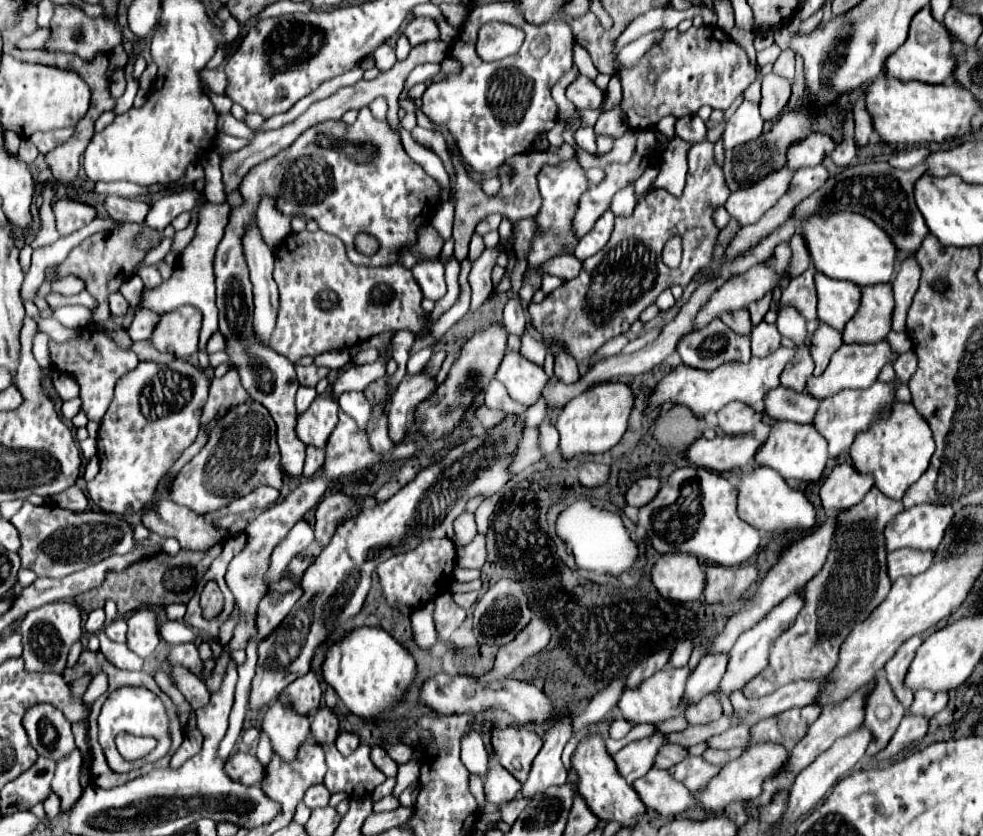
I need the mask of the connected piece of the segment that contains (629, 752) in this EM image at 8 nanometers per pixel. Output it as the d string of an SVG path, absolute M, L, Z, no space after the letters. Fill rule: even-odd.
M656 733L654 737L646 737L644 741L640 739L640 741L628 743L616 755L612 755L618 767L618 773L632 785L634 779L644 777L652 769L656 753L664 743L666 741L664 737L660 737L660 733Z

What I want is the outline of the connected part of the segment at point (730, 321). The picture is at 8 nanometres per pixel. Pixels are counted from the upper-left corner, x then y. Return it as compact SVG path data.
M736 311L736 313L724 315L722 321L724 321L734 333L740 333L740 335L750 335L750 331L752 331L752 323L750 323L750 313L748 313L748 311Z

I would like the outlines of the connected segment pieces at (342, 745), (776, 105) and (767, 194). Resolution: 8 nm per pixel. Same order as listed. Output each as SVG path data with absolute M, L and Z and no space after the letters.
M340 731L338 739L336 739L336 747L342 755L350 755L356 747L360 745L358 741L358 735L356 733L348 733L348 731Z
M766 75L762 81L760 113L764 119L774 119L790 99L790 81L780 75Z
M780 169L758 183L732 193L724 207L740 225L752 225L778 203L778 199L788 191L790 181L792 175L786 169Z

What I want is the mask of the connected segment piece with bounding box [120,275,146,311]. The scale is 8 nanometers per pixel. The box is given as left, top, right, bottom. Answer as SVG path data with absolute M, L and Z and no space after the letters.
M132 275L122 287L120 287L120 293L126 297L126 301L130 303L130 307L132 309L142 309L140 307L140 299L142 299L142 293L144 293L144 283L142 283L142 279L138 277L138 275Z

